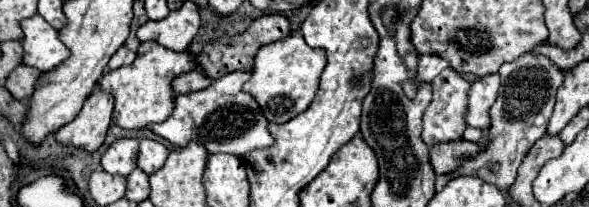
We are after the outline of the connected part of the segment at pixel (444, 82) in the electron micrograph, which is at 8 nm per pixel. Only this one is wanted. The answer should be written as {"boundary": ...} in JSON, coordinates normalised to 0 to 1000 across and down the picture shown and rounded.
{"boundary":[[[757,329],[747,367],[740,367],[733,396],[733,493],[720,531],[716,570],[716,676],[727,705],[784,667],[784,638],[791,628],[788,541],[795,425],[798,396],[791,396],[767,329]]]}

